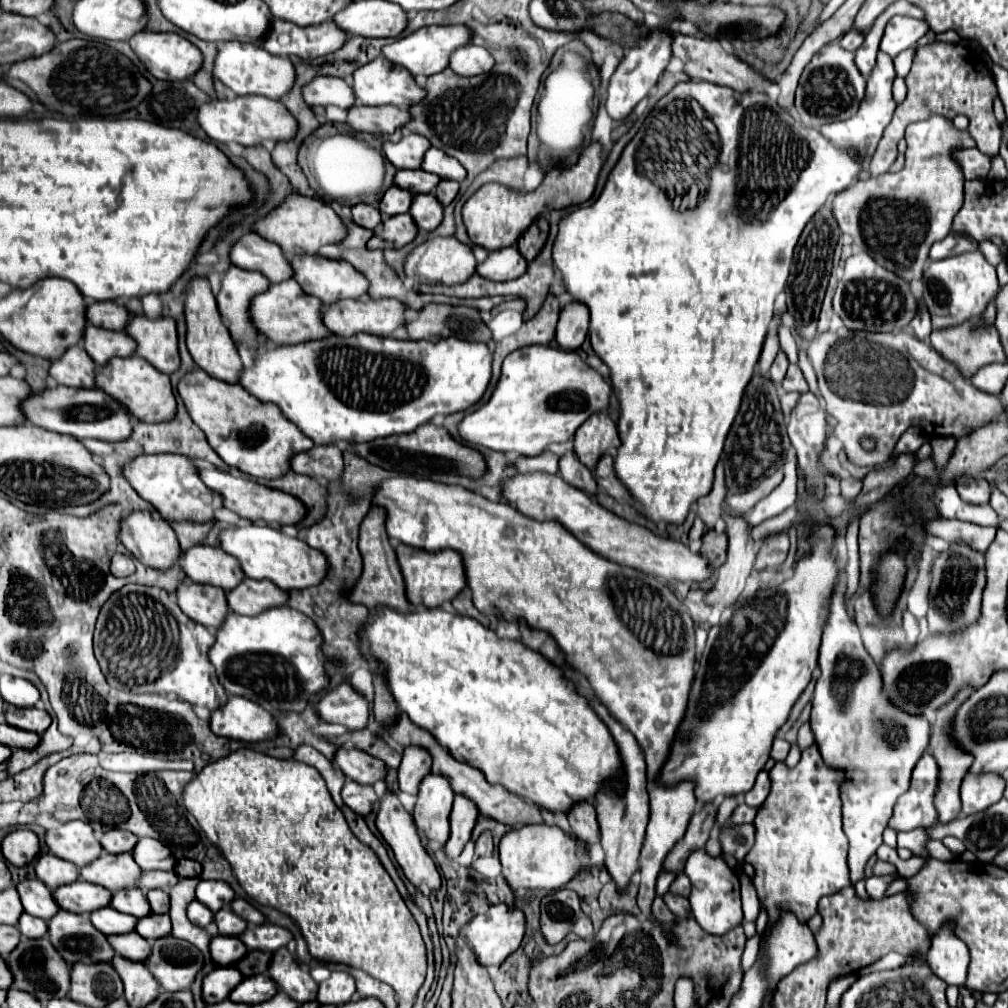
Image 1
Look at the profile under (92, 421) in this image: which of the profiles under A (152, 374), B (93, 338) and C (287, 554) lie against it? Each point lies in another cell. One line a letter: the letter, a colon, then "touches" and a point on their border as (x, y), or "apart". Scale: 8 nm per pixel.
A: touches (117, 400)
B: apart
C: apart

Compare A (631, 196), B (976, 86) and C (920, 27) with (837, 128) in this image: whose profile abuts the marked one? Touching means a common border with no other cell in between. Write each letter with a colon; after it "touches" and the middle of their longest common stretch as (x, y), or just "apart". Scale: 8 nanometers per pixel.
A: touches (834, 143)
B: touches (893, 113)
C: touches (886, 53)

